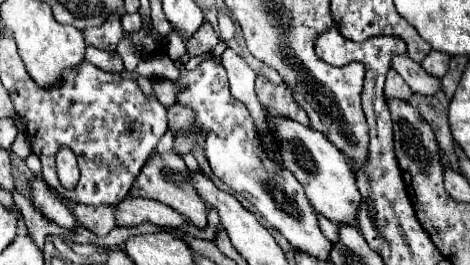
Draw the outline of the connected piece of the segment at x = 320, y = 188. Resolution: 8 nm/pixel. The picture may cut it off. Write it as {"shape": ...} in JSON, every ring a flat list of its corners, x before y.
{"shape":[[268,116,268,130,284,158,284,168,290,170,302,184,314,210,334,224,354,224,356,210,360,206,360,192,356,188,352,166,344,154,326,136,322,136,322,132,316,132,312,126,304,126,284,116]]}

